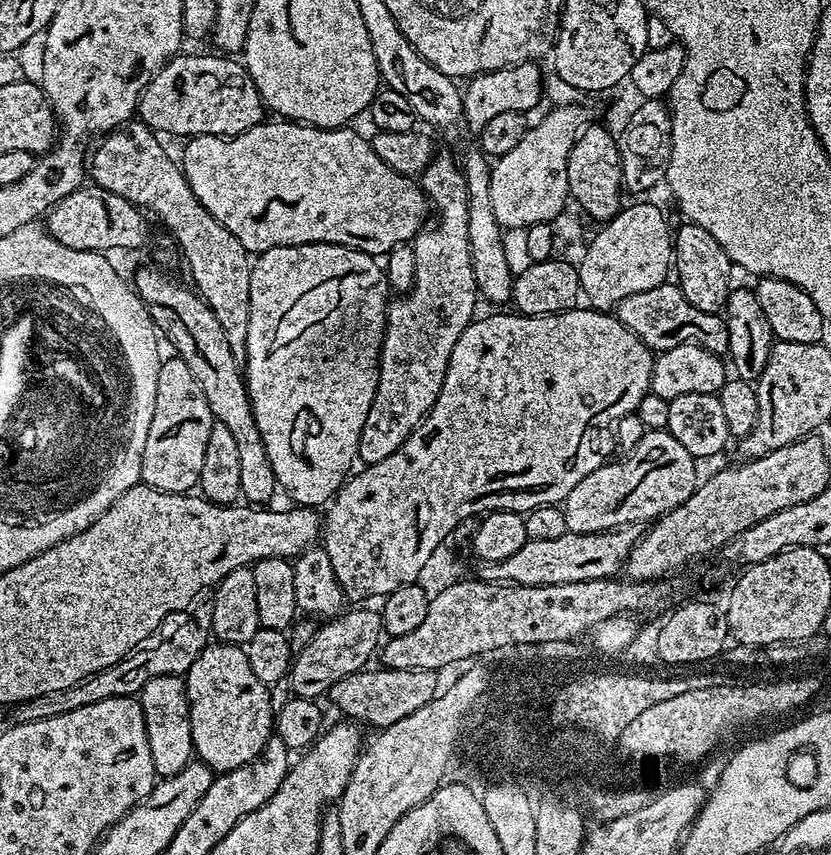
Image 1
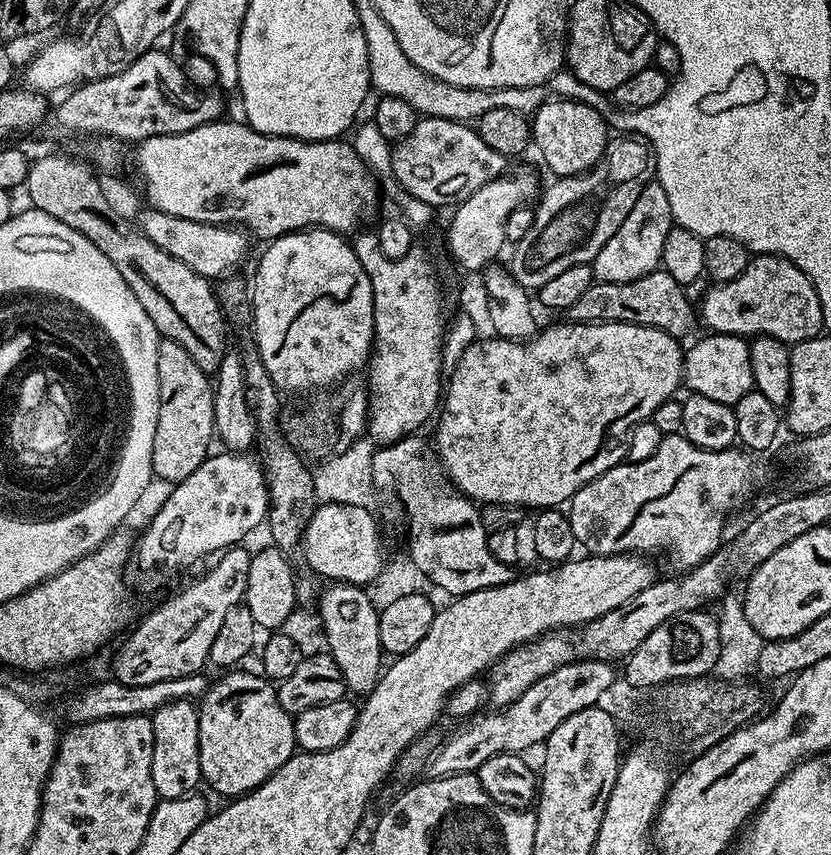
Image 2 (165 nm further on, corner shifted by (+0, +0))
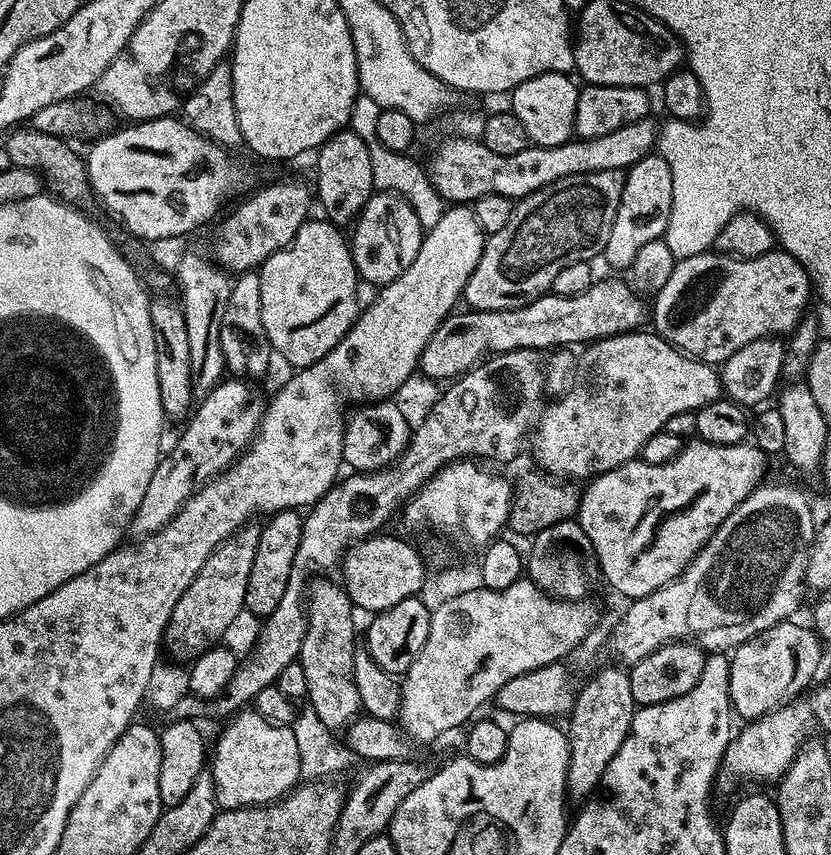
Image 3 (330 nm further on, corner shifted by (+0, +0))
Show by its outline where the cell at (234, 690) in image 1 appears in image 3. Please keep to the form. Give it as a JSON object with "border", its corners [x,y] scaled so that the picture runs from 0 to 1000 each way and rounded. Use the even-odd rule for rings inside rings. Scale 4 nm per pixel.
{"border":[[[290,830],[266,851],[260,881],[253,884],[261,946],[331,940],[362,916],[357,864],[348,848],[320,844],[306,830]]]}

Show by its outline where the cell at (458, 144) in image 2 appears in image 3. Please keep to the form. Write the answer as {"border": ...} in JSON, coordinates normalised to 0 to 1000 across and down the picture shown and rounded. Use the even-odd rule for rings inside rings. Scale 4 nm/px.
{"border":[[[777,135],[768,143],[744,147],[744,152],[734,152],[734,157],[724,157],[720,161],[690,161],[676,171],[638,171],[613,182],[585,175],[585,171],[576,163],[549,157],[545,158],[545,164],[531,166],[529,174],[520,182],[520,193],[515,192],[513,198],[526,226],[535,236],[558,241],[585,227],[629,232],[643,227],[643,222],[652,218],[662,218],[662,213],[671,213],[671,208],[710,204],[720,199],[751,201],[761,196],[763,189],[781,181],[791,172],[792,145],[785,139],[783,135]]]}

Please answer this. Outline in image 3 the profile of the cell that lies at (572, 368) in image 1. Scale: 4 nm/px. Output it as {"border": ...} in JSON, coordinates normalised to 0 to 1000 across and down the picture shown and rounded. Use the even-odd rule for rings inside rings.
{"border":[[[762,386],[742,393],[729,393],[712,399],[696,416],[692,427],[693,450],[679,461],[670,473],[661,471],[650,483],[650,494],[638,510],[640,529],[653,551],[669,559],[711,559],[733,552],[764,538],[773,522],[787,508],[803,502],[811,484],[836,482],[854,470],[868,467],[866,436],[856,426],[826,416],[811,404],[804,402],[788,387]]]}

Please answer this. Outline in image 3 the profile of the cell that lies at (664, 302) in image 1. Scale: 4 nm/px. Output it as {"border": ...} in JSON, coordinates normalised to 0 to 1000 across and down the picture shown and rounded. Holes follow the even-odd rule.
{"border":[[[718,326],[709,337],[700,339],[700,344],[656,344],[627,360],[588,365],[549,363],[529,378],[527,386],[522,386],[513,409],[505,415],[504,434],[519,444],[543,447],[572,430],[588,414],[617,412],[625,407],[669,409],[684,405],[679,402],[706,405],[729,393],[769,385],[774,380],[770,378],[777,374],[775,353],[776,347],[764,340],[755,326]]]}

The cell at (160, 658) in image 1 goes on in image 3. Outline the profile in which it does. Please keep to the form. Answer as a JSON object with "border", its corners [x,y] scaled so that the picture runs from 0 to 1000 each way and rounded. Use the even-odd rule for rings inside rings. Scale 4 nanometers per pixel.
{"border":[[[298,609],[277,630],[265,636],[244,658],[242,667],[235,673],[233,681],[215,697],[209,717],[199,735],[197,753],[201,764],[203,760],[207,766],[224,772],[238,767],[261,752],[261,747],[273,739],[289,716],[292,717],[296,687],[301,681],[301,668],[306,660],[307,644],[310,643],[315,618],[314,609]]]}

